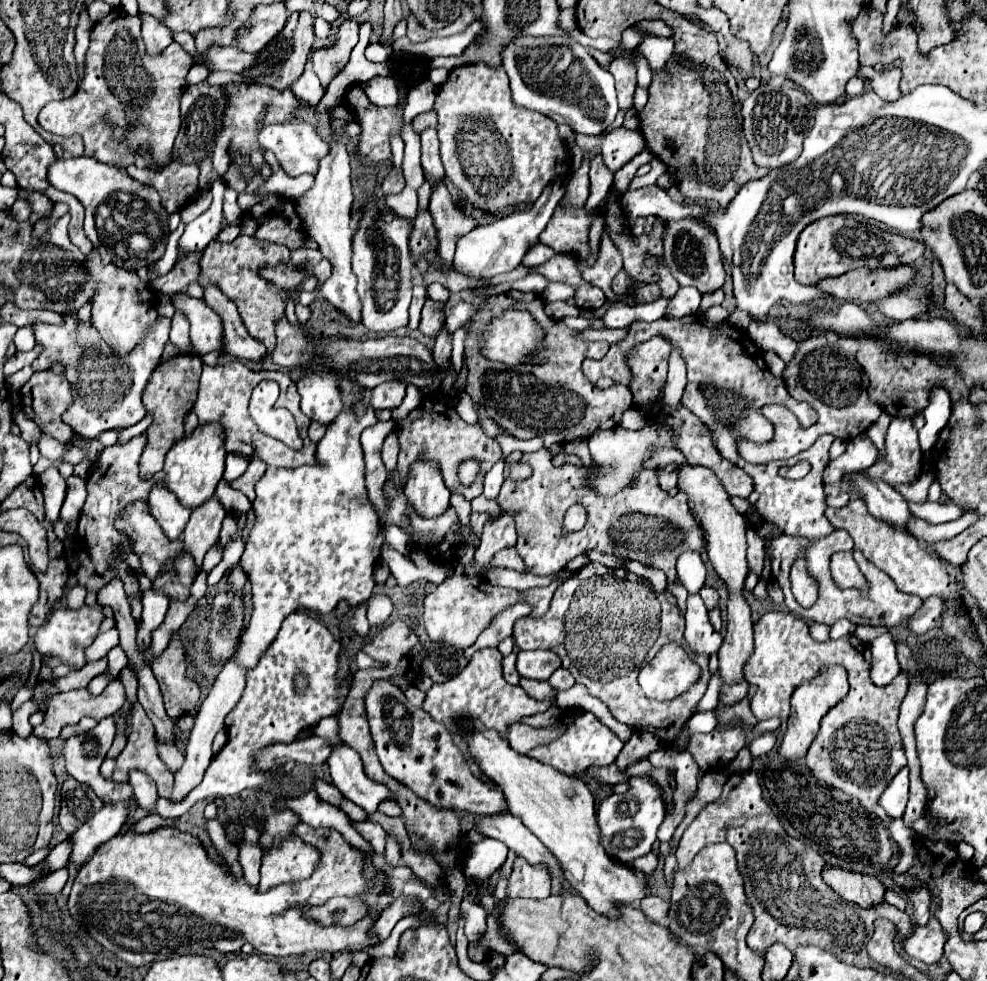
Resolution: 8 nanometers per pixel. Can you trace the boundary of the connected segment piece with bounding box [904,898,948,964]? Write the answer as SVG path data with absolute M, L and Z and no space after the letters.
M934 898L930 907L930 922L926 926L918 926L914 930L914 936L910 938L910 944L904 942L904 948L908 956L918 958L926 964L934 964L940 960L944 954L944 944L946 944L946 932L942 930L940 922L934 920L934 914L940 903L939 898Z

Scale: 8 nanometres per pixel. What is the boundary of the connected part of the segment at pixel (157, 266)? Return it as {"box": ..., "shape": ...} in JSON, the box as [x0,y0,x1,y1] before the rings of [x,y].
{"box":[148,222,186,277],"shape":[[[181,222],[178,228],[168,235],[165,254],[148,268],[150,271],[156,272],[159,277],[167,274],[174,267],[177,261],[178,242],[185,227],[186,225]]]}

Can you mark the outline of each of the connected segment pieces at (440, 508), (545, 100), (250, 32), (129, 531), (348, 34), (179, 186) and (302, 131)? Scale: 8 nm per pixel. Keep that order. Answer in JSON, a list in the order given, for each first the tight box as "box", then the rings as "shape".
[{"box":[404,460,450,516],"shape":[[[418,460],[410,466],[404,494],[422,516],[440,516],[450,506],[450,490],[436,462]]]},{"box":[502,36,616,134],"shape":[[[518,36],[504,46],[502,68],[510,76],[514,106],[540,112],[556,124],[568,124],[576,134],[602,134],[616,118],[614,78],[600,68],[582,44],[568,36]]]},{"box":[238,2,290,52],"shape":[[[274,2],[270,6],[256,8],[254,16],[252,16],[254,24],[252,24],[252,28],[242,30],[238,48],[242,48],[244,52],[264,50],[286,26],[288,16],[290,16],[290,12],[282,2]]]},{"box":[114,500,182,580],"shape":[[[140,500],[128,504],[124,510],[118,512],[114,528],[130,542],[132,552],[138,554],[142,570],[150,580],[154,580],[158,568],[168,558],[174,560],[174,556],[182,552],[182,542],[168,542],[158,522],[150,516],[148,506],[144,506]]]},{"box":[312,20,356,88],"shape":[[[344,20],[344,24],[338,30],[338,44],[332,48],[322,48],[312,54],[312,70],[320,78],[322,86],[326,88],[330,80],[342,72],[346,66],[350,52],[356,44],[356,32],[354,32],[354,20]]]},{"box":[124,164,200,214],"shape":[[[130,164],[124,170],[130,178],[158,190],[158,194],[162,196],[162,206],[166,208],[168,214],[182,208],[182,200],[192,202],[200,196],[200,190],[198,190],[200,166],[170,164],[166,172],[146,172],[146,168],[138,168]]]},{"box":[258,118,328,176],"shape":[[[302,118],[268,124],[268,130],[258,134],[258,142],[262,148],[272,150],[294,176],[300,176],[302,172],[316,174],[320,158],[328,152],[328,144],[318,136],[316,126]]]}]

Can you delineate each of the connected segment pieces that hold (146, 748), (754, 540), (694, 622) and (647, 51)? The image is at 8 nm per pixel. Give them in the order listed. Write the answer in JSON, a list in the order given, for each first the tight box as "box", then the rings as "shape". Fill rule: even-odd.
[{"box":[112,670,174,798],"shape":[[[122,670],[120,672],[120,680],[126,688],[126,694],[128,694],[128,700],[132,702],[132,712],[130,712],[130,734],[128,734],[128,744],[124,746],[122,754],[116,758],[116,768],[114,768],[114,774],[112,774],[112,780],[114,782],[126,782],[126,776],[130,770],[142,770],[146,772],[158,786],[158,796],[160,798],[168,798],[170,796],[170,788],[174,784],[172,780],[172,772],[170,768],[158,758],[156,754],[156,734],[154,734],[154,726],[150,722],[150,718],[146,716],[144,708],[136,702],[136,688],[138,688],[138,680],[136,676],[130,672],[130,670]]]},{"box":[748,528,764,574],"shape":[[[752,528],[748,532],[748,560],[750,560],[750,570],[756,570],[758,574],[762,574],[764,542],[762,542],[762,538]]]},{"box":[686,594,722,656],"shape":[[[690,594],[686,604],[686,642],[692,652],[712,656],[722,646],[722,634],[708,622],[706,606],[698,594]]]},{"box":[638,36,674,72],"shape":[[[644,36],[642,44],[638,46],[638,50],[648,58],[648,64],[654,72],[658,72],[658,68],[662,68],[662,64],[666,64],[666,60],[672,56],[674,50],[674,42],[670,38],[658,38],[658,36]]]}]

